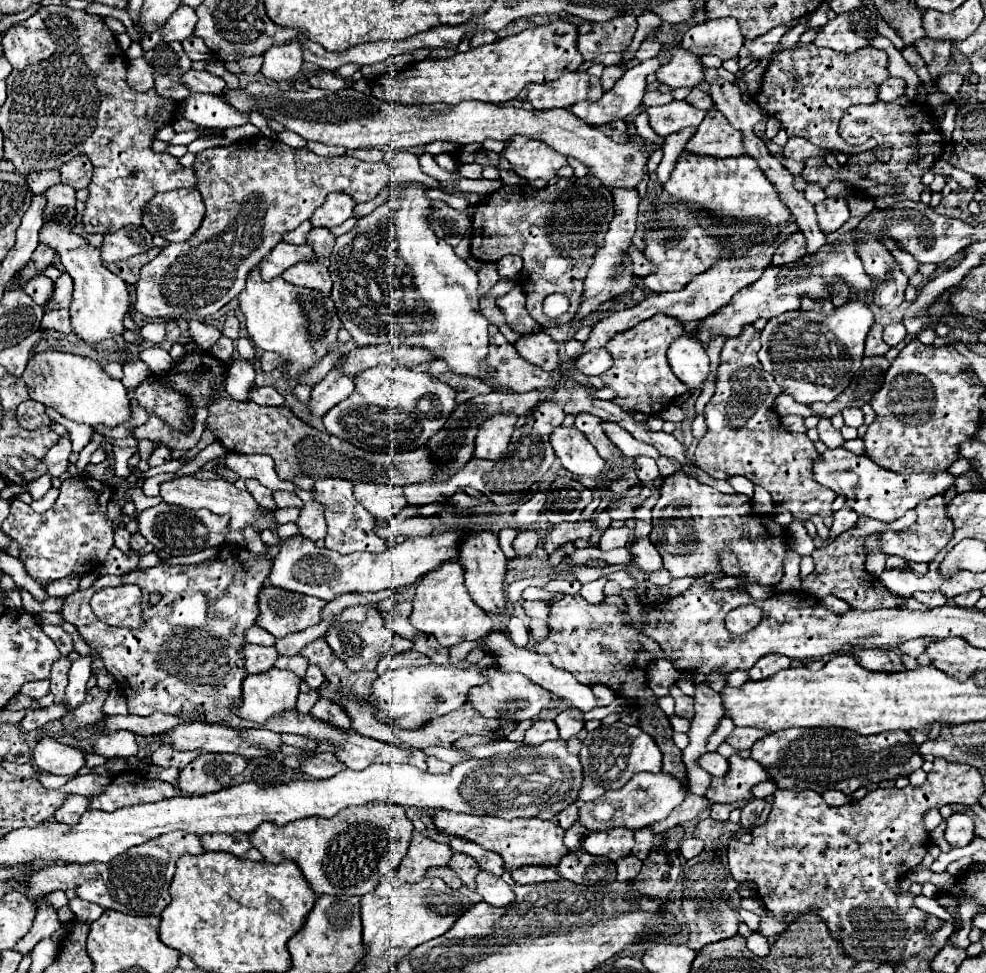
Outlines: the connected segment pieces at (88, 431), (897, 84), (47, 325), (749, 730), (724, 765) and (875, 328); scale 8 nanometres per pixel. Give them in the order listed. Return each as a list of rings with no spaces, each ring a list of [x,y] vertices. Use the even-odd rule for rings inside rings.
[[[46,407],[46,411],[48,411],[48,415],[52,417],[52,419],[56,419],[58,423],[62,423],[68,431],[70,431],[70,439],[72,439],[72,451],[74,453],[80,453],[90,441],[92,441],[92,427],[88,427],[88,425],[78,425],[78,423],[72,423],[72,421],[68,421],[68,419],[64,419],[60,413],[56,413],[56,411],[52,411],[52,409],[48,409]]]
[[[890,77],[890,79],[880,87],[878,99],[884,101],[884,103],[892,103],[892,101],[896,101],[900,95],[904,95],[904,89],[906,89],[906,81],[904,81],[904,79]]]
[[[68,309],[46,311],[44,319],[42,319],[42,329],[56,329],[60,333],[72,333],[72,323],[70,323]]]
[[[734,727],[734,731],[726,737],[726,743],[730,747],[734,747],[736,751],[742,749],[752,749],[752,745],[762,739],[764,735],[768,735],[766,731],[756,731],[756,727]]]
[[[704,753],[704,755],[698,759],[698,765],[700,765],[704,771],[708,771],[710,775],[716,775],[716,777],[726,775],[726,771],[728,771],[728,761],[726,761],[724,757],[720,757],[718,753]]]
[[[874,323],[868,337],[866,337],[866,349],[864,349],[864,355],[866,357],[872,357],[872,355],[884,355],[890,347],[882,341],[882,331],[884,331],[884,325],[880,323]]]

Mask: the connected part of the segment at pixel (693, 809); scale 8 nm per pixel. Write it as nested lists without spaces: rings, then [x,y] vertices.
[[[688,793],[686,799],[668,815],[668,819],[664,819],[664,821],[652,825],[652,831],[654,831],[654,833],[664,833],[664,831],[668,831],[668,829],[672,829],[672,827],[676,827],[676,825],[682,825],[682,823],[686,823],[686,821],[692,821],[692,819],[698,817],[708,805],[710,805],[708,799],[698,797],[698,795],[694,795],[694,793]]]

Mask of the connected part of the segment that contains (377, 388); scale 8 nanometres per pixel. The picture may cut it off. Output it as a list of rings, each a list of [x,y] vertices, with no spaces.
[[[374,367],[372,371],[364,371],[364,375],[356,379],[356,389],[346,401],[340,401],[324,415],[324,427],[330,435],[336,435],[338,439],[344,439],[364,451],[404,453],[426,445],[426,441],[444,427],[454,409],[456,391],[430,373],[418,373],[406,367]]]

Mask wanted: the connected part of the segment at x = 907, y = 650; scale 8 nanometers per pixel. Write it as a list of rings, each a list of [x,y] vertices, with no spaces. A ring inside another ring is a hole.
[[[933,638],[912,639],[900,645],[899,651],[901,652],[901,654],[905,654],[913,658],[917,658],[918,656],[924,653],[927,644],[930,641],[934,641],[934,640],[935,639]]]

